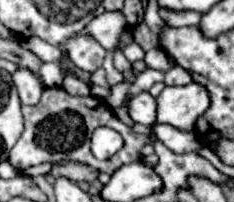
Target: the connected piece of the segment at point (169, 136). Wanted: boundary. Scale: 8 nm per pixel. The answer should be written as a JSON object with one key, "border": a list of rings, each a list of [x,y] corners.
{"border":[[[157,124],[153,130],[155,130],[155,138],[161,140],[167,148],[171,148],[177,154],[197,152],[205,148],[205,144],[195,132],[181,132],[179,128],[173,128],[171,124]]]}

